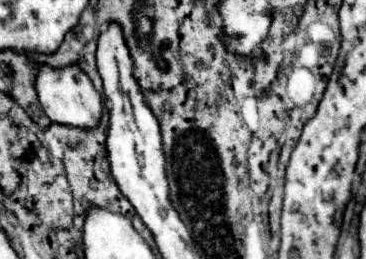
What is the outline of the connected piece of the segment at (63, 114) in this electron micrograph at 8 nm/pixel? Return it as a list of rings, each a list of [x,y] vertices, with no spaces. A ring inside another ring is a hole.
[[[49,65],[39,67],[37,93],[39,93],[41,107],[45,115],[51,119],[51,123],[69,125],[77,129],[95,129],[99,125],[103,113],[101,95],[95,91],[93,83],[79,67],[63,67],[63,69],[53,69]]]

